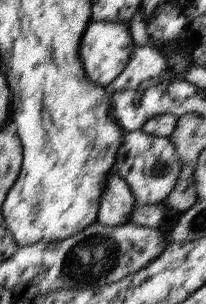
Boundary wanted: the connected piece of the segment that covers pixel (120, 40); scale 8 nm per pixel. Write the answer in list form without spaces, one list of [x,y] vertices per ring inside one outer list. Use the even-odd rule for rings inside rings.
[[[93,21],[91,27],[87,29],[86,34],[83,36],[80,46],[80,58],[82,58],[82,52],[84,52],[86,76],[90,76],[90,80],[96,85],[109,88],[109,85],[127,69],[136,45],[130,34],[128,23]]]

